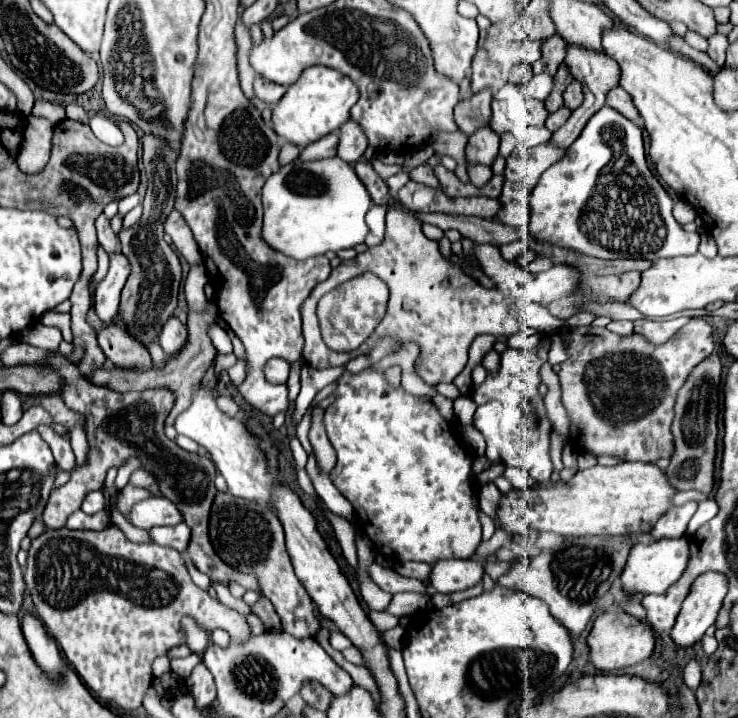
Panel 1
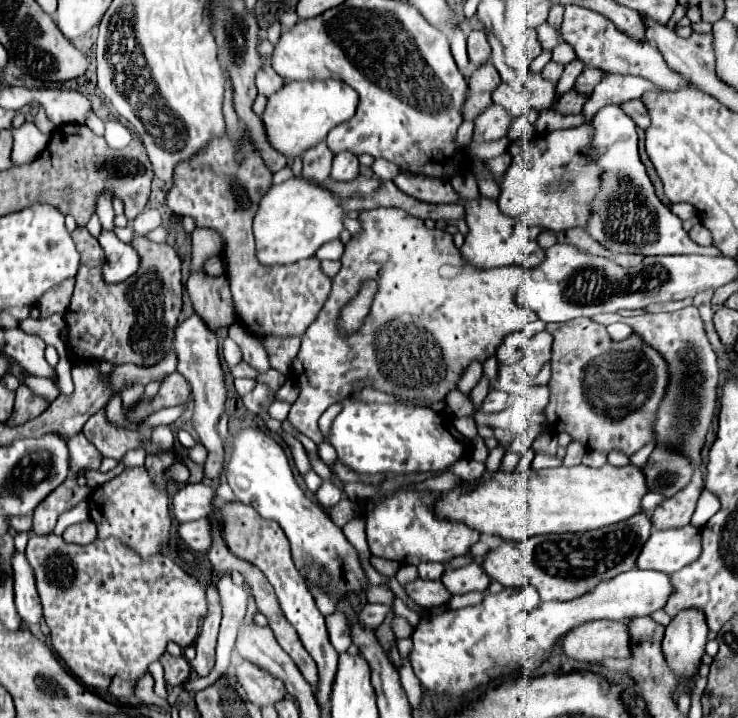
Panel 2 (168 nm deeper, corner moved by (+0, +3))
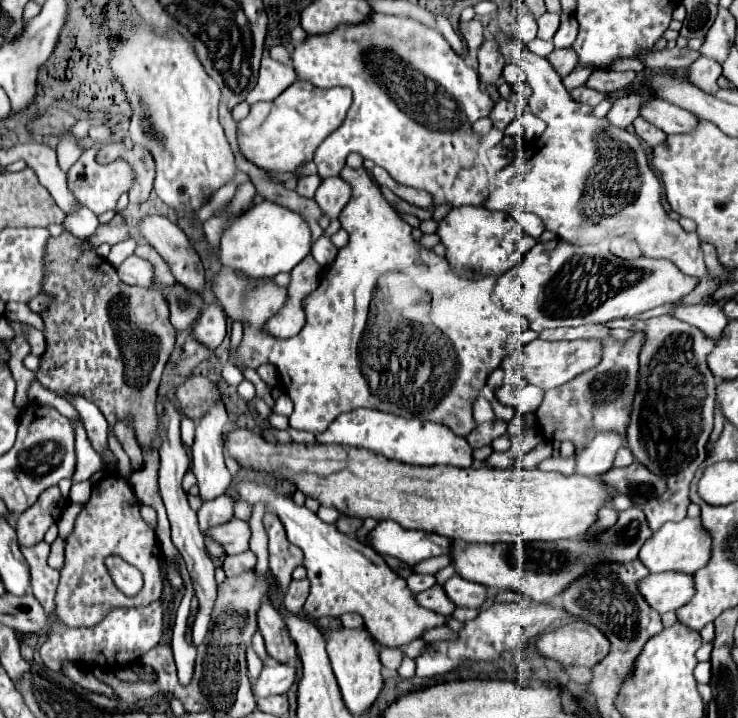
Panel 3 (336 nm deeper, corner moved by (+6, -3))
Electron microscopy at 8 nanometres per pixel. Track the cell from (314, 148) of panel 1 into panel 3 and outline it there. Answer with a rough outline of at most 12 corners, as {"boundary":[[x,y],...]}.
{"boundary":[[308,175],[298,181],[296,191],[312,199],[322,179]]}

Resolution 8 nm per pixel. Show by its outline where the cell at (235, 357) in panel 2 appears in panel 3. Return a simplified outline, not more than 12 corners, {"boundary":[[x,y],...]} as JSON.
{"boundary":[[230,363],[224,365],[222,377],[230,385],[240,385],[244,375]]}

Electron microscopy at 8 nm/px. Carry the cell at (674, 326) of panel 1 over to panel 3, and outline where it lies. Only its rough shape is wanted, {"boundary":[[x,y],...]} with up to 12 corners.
{"boundary":[[672,317],[644,331],[626,429],[638,463],[666,475],[644,505],[652,531],[682,521],[706,459],[714,341]]}

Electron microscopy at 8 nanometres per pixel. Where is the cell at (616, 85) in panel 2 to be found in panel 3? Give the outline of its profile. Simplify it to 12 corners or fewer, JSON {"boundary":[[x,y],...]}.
{"boundary":[[664,99],[642,117],[668,135],[692,133],[698,117]]}

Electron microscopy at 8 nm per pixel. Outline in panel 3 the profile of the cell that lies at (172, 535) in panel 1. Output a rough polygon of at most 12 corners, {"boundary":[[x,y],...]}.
{"boundary":[[232,519],[206,535],[228,555],[248,549],[248,521]]}

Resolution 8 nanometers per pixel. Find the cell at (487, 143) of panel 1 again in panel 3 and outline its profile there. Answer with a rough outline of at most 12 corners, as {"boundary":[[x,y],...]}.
{"boundary":[[506,99],[494,105],[490,119],[494,127],[506,129],[516,111]]}

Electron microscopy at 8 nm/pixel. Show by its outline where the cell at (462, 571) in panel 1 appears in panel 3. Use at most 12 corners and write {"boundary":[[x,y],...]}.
{"boundary":[[450,577],[444,591],[456,607],[480,609],[484,585]]}

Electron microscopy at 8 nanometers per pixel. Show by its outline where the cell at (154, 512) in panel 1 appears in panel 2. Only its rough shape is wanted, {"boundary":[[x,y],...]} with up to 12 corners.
{"boundary":[[186,485],[170,503],[178,523],[210,513],[214,489]]}

